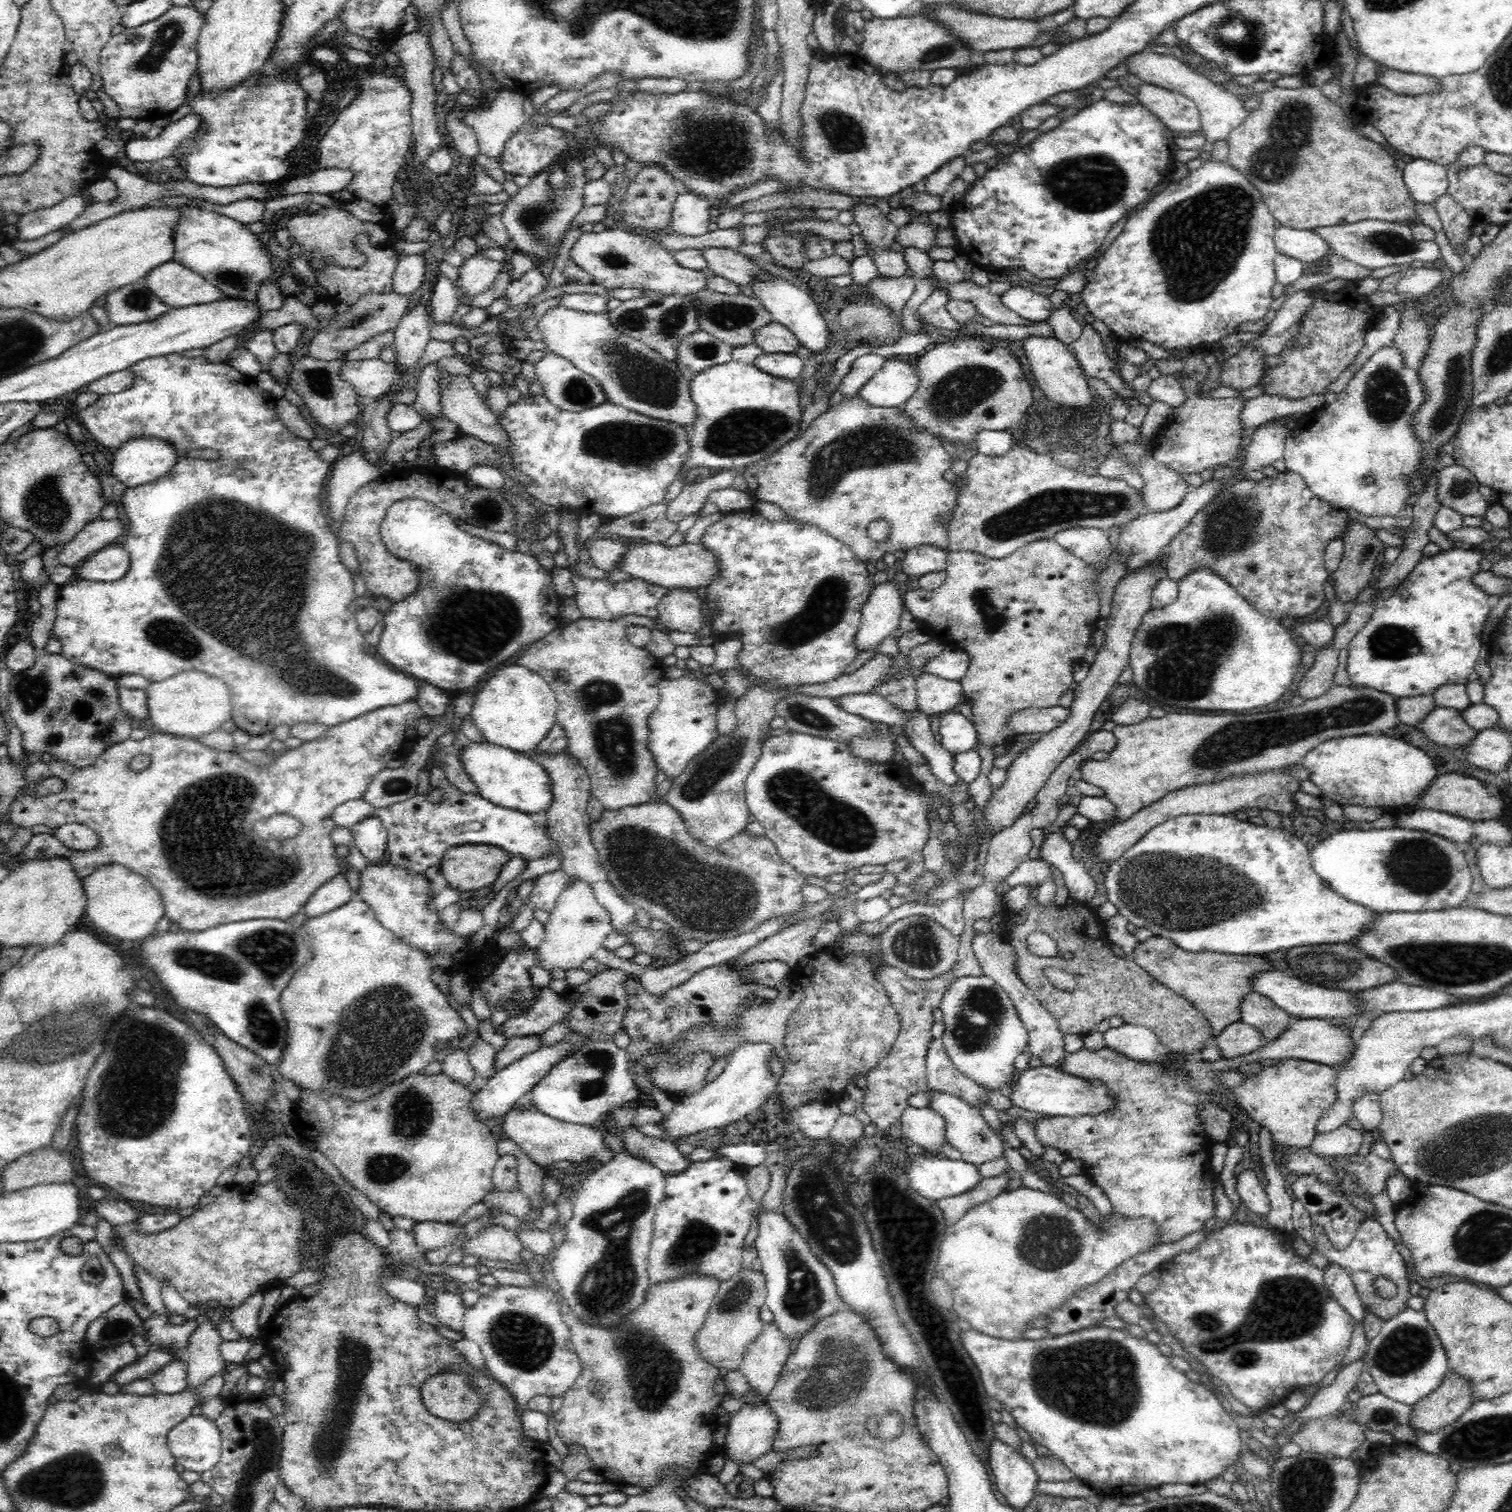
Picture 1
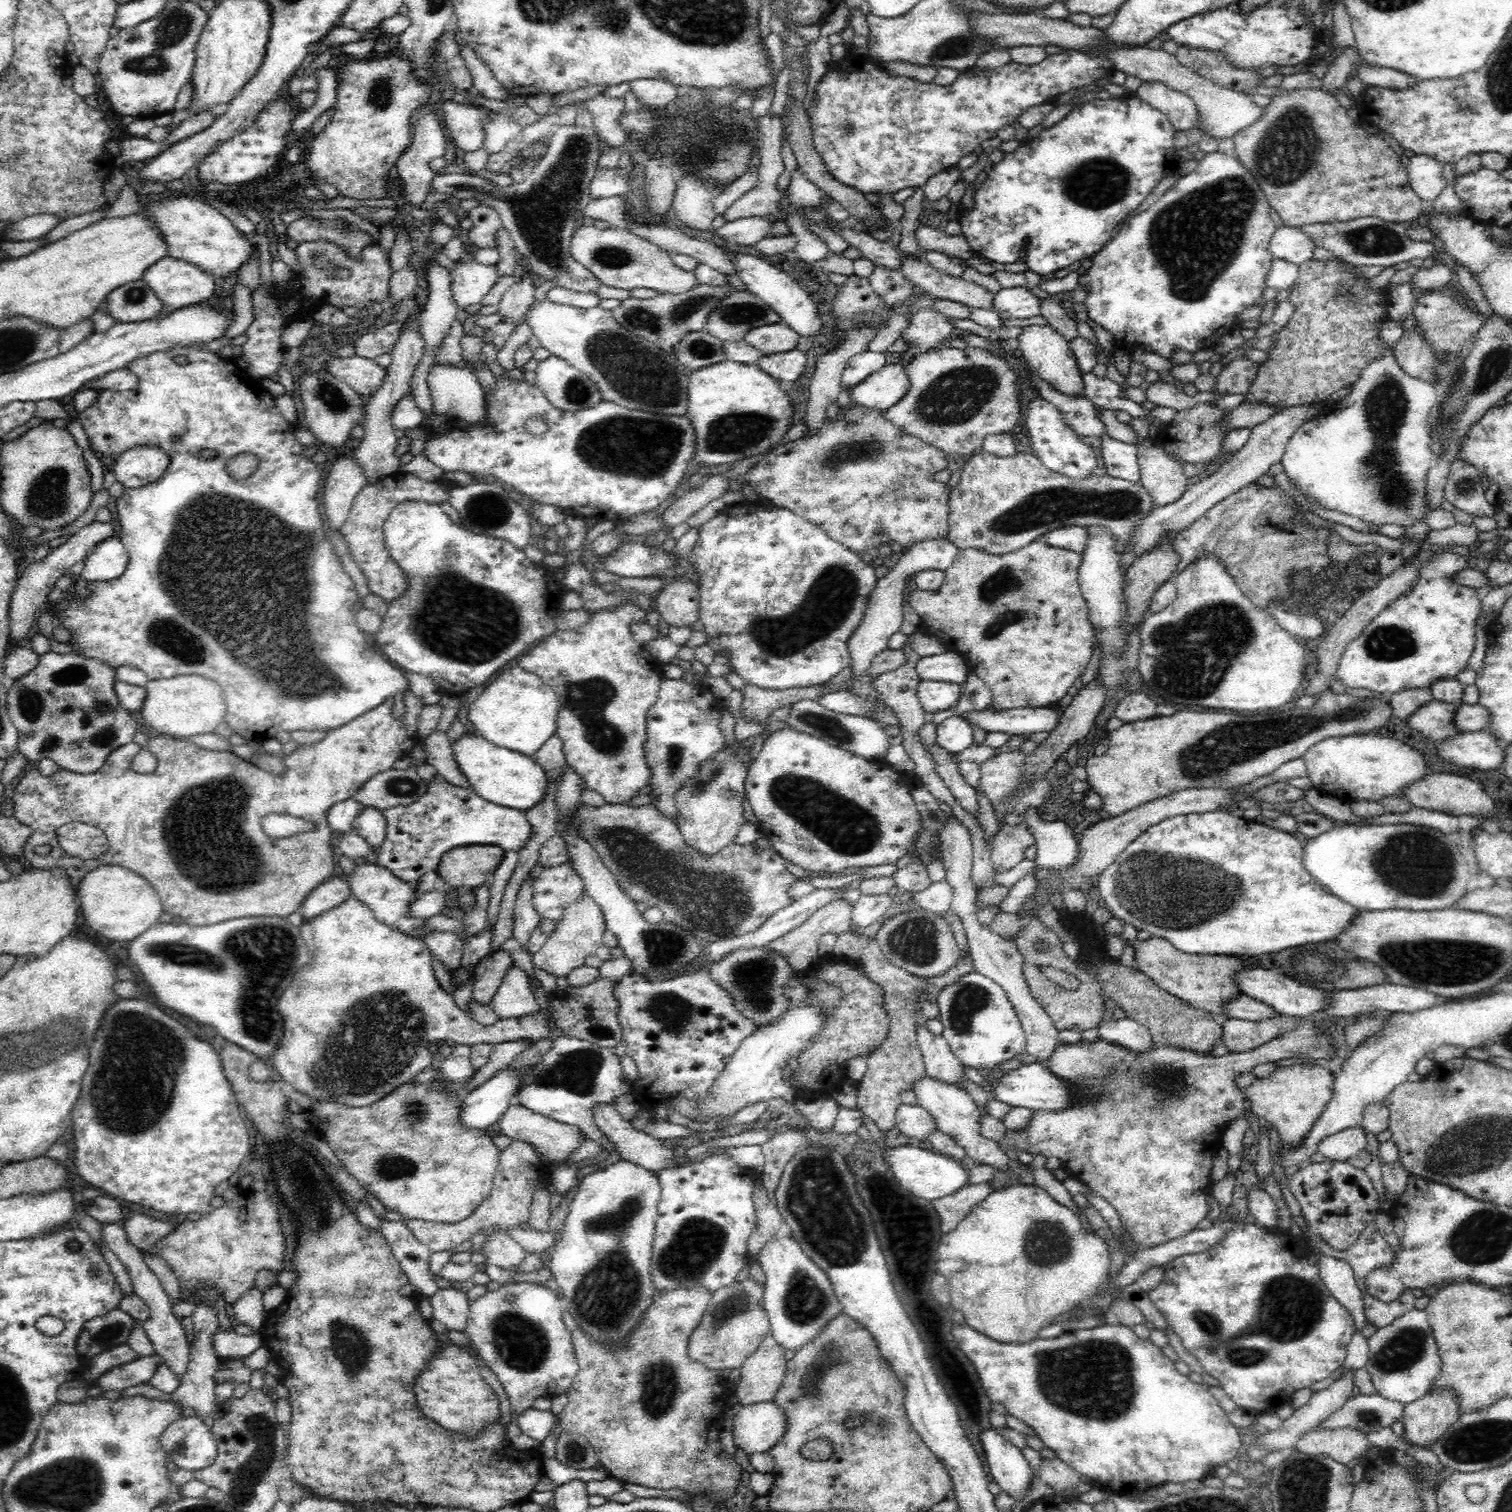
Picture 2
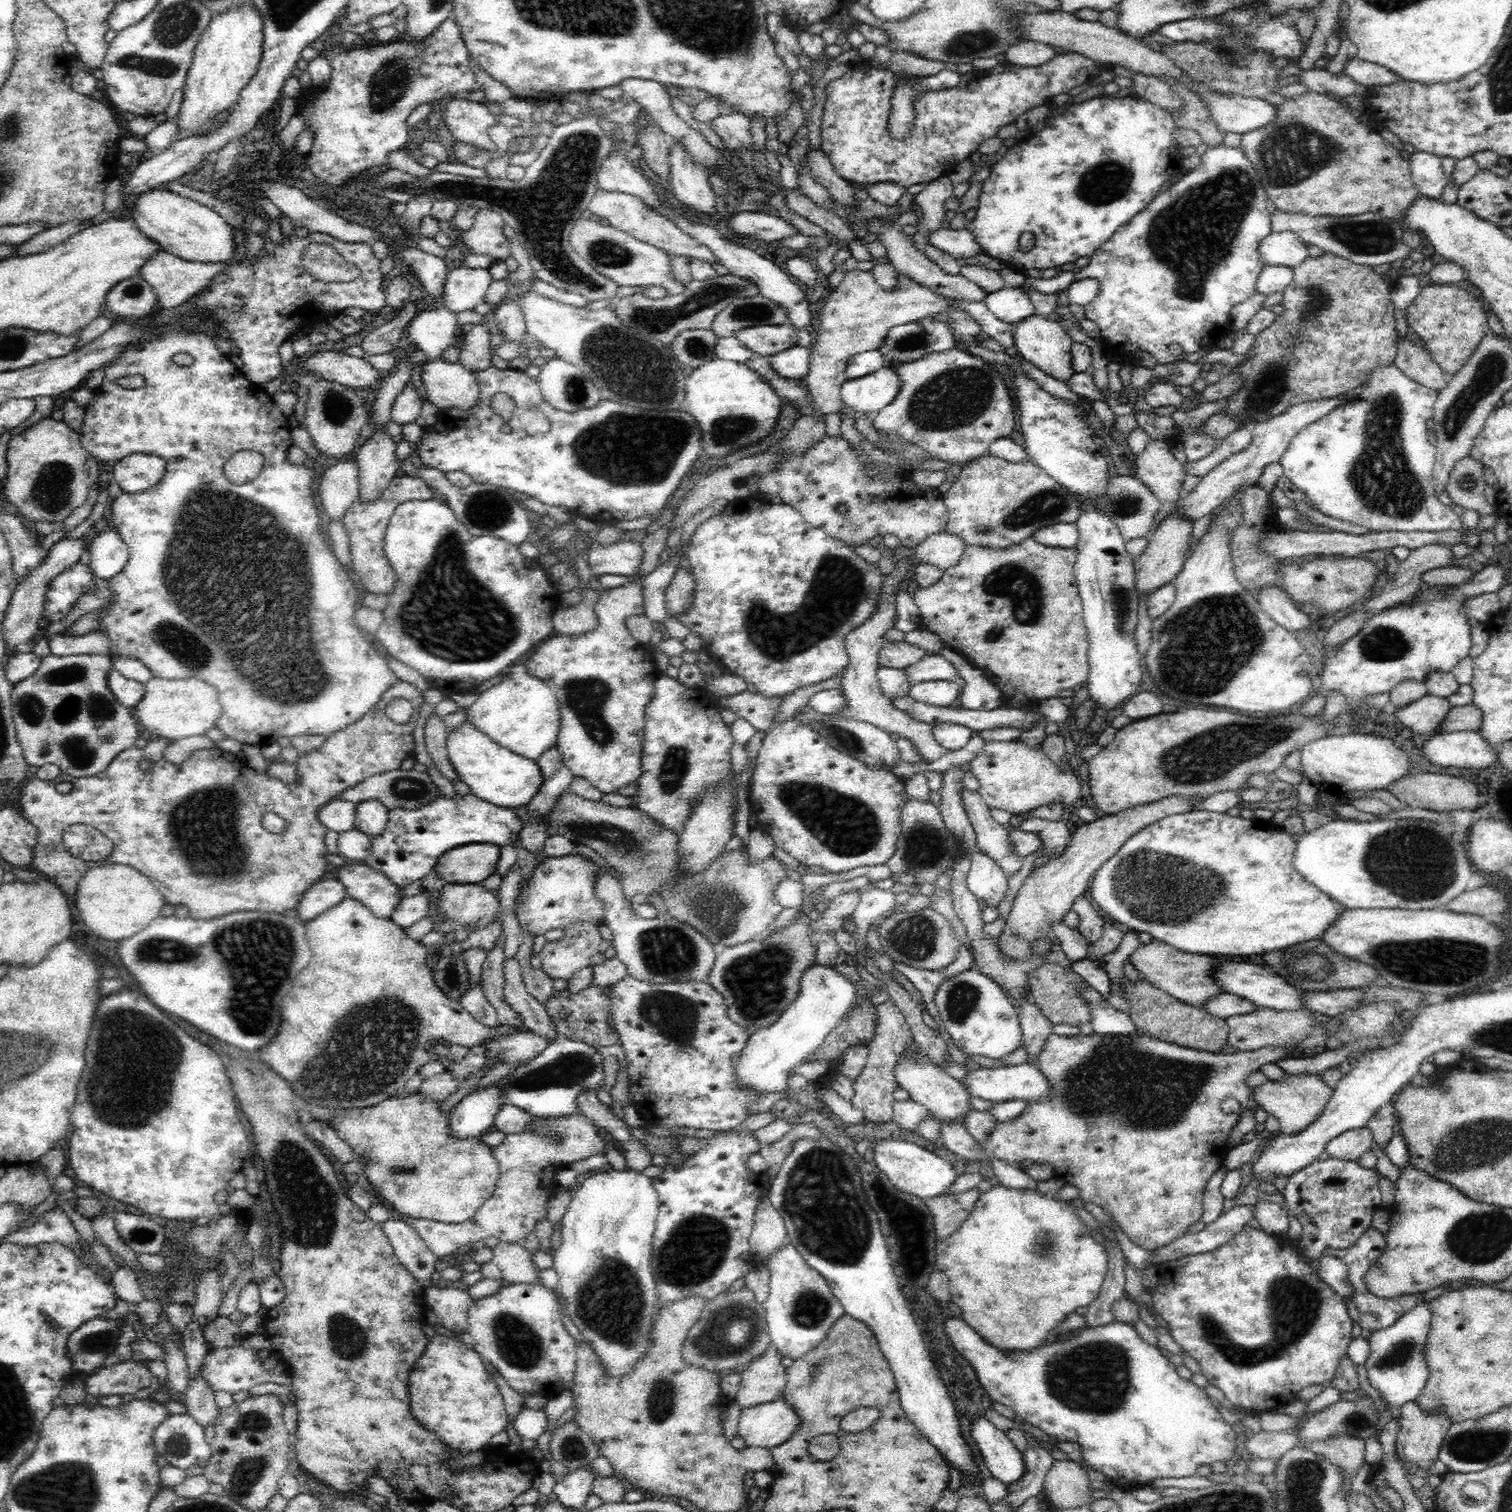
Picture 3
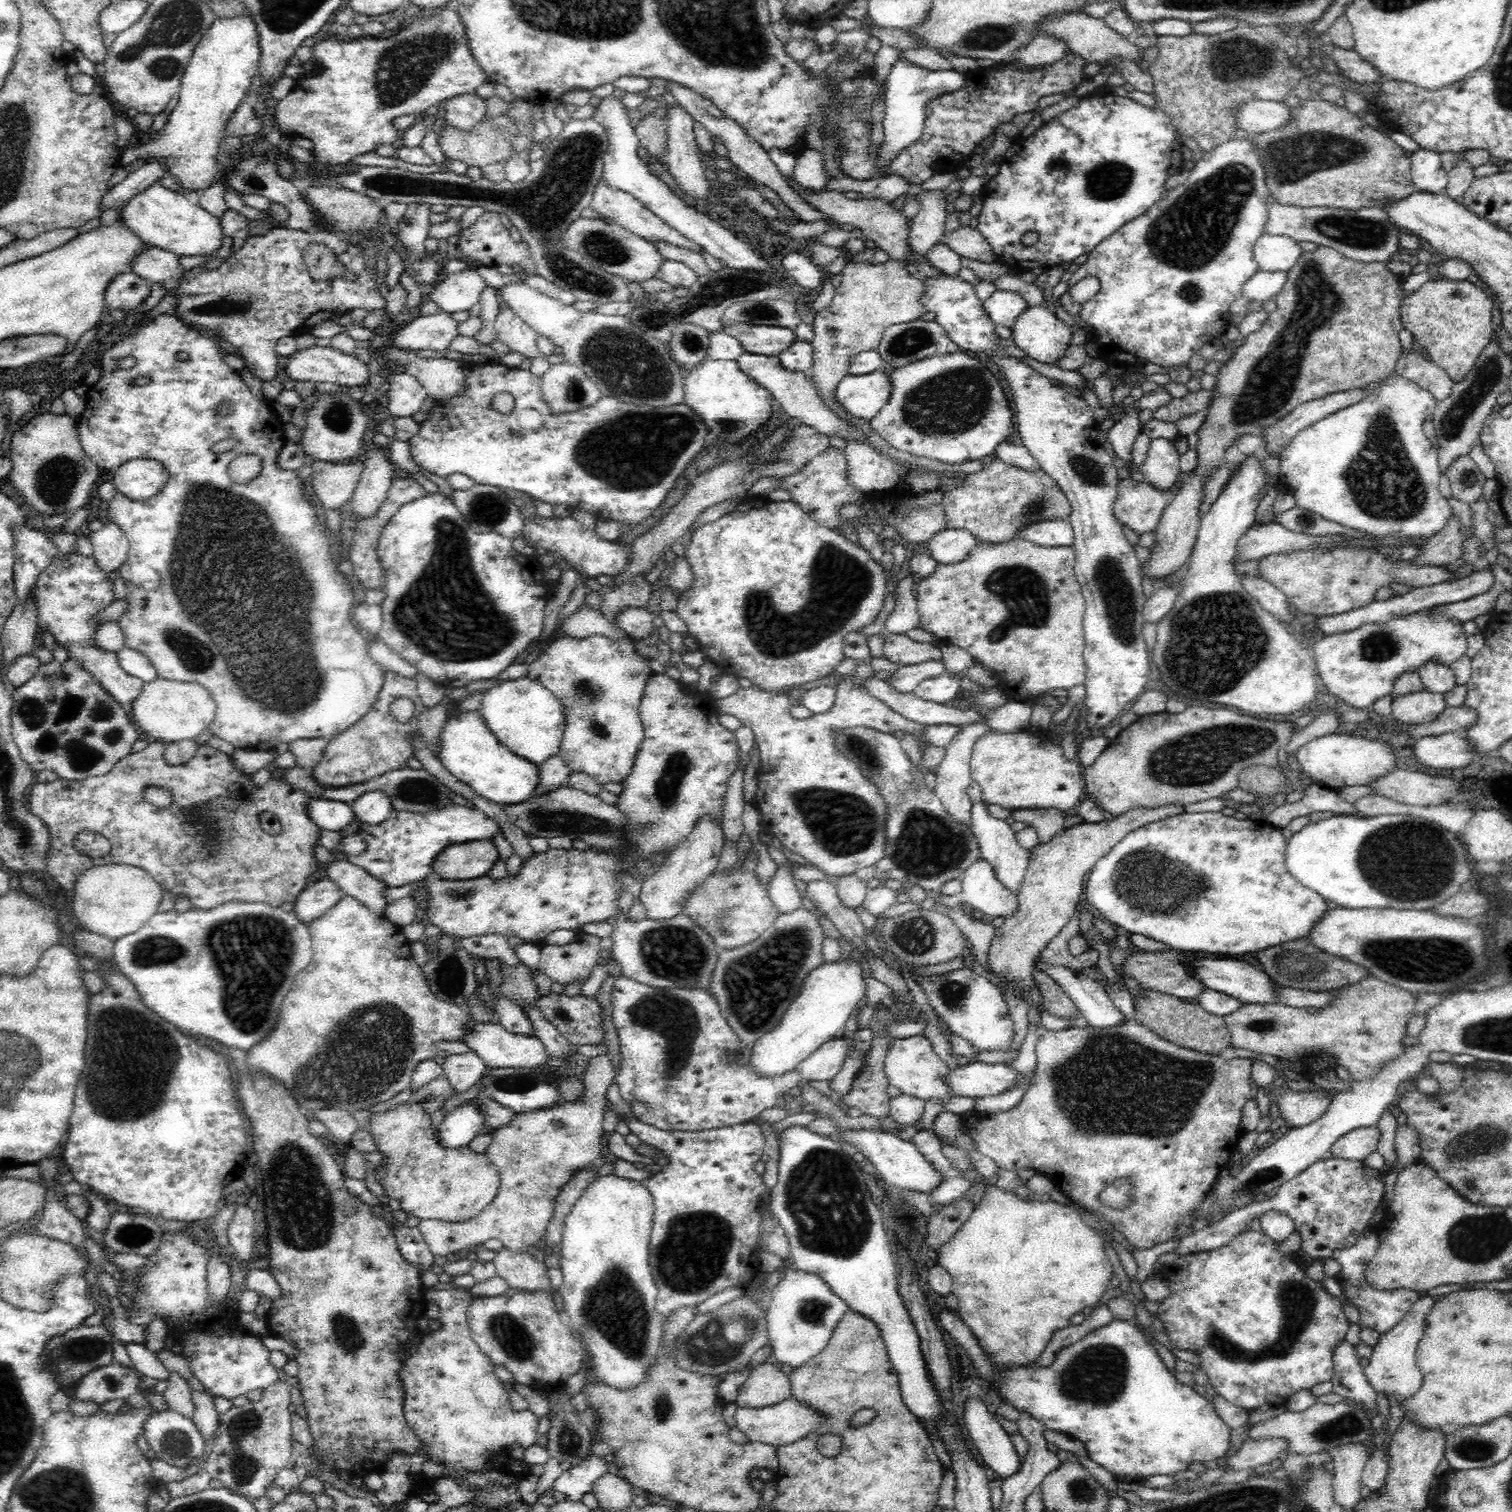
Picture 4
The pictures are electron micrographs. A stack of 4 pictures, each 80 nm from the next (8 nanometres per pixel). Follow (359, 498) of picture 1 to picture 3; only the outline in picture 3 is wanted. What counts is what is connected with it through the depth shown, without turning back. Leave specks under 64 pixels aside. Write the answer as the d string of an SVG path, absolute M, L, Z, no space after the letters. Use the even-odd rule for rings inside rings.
M400 473L394 477L390 486L383 492L383 495L374 502L362 503L358 498L348 507L342 516L346 532L349 536L350 557L352 557L353 570L360 576L363 586L369 594L390 594L396 575L392 574L392 567L388 565L388 559L382 551L383 538L391 515L396 507L406 501L428 500L432 497L432 492L427 484L419 478L410 477Z

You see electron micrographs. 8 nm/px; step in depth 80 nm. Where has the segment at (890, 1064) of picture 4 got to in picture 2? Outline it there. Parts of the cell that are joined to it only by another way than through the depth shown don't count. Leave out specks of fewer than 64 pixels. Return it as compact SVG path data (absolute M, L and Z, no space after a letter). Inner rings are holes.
M924 1074L924 1076L920 1076L918 1080L912 1082L912 1088L910 1089L916 1095L916 1104L924 1107L924 1110L927 1110L932 1115L932 1118L936 1121L937 1129L940 1132L944 1132L944 1134L948 1134L948 1136L953 1136L957 1140L957 1144L965 1150L968 1158L971 1158L975 1164L988 1165L997 1171L1002 1171L1013 1182L1014 1179L1017 1181L1018 1185L1016 1186L1026 1186L1024 1179L1010 1169L1006 1153L998 1147L998 1143L980 1135L978 1120L981 1111L962 1085L958 1085L956 1082L936 1080Z

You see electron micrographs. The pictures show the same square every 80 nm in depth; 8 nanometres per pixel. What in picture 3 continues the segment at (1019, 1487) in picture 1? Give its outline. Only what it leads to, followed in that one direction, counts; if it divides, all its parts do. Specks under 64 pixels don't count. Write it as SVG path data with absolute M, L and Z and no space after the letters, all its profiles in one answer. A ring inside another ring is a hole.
M985 1414L972 1418L970 1435L994 1478L1006 1486L1022 1478L1023 1454L1014 1447L1005 1431L998 1429Z

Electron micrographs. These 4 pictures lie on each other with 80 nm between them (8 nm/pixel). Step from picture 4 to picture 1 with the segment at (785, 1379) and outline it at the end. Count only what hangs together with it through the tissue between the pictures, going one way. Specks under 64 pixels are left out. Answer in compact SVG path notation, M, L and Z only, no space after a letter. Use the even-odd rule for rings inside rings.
M766 1324L760 1336L747 1346L739 1371L744 1375L750 1390L744 1395L767 1400L779 1381L786 1364L790 1341L780 1335L774 1324Z

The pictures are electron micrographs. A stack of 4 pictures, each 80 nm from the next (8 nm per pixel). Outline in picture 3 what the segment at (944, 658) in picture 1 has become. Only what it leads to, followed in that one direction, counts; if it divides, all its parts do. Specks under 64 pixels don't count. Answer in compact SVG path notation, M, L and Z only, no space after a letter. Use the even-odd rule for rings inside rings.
M940 654L925 656L912 666L903 668L902 673L906 675L909 686L932 680L952 681L960 688L965 684L954 665L948 663Z

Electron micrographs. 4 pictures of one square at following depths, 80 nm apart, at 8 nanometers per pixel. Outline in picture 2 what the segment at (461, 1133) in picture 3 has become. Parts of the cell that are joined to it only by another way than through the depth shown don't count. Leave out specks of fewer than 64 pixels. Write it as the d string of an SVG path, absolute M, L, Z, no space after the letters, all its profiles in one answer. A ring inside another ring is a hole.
M529 1066L516 1071L498 1071L484 1084L464 1095L458 1112L462 1127L486 1131L488 1126L497 1122L513 1103L522 1080L520 1071L526 1067Z

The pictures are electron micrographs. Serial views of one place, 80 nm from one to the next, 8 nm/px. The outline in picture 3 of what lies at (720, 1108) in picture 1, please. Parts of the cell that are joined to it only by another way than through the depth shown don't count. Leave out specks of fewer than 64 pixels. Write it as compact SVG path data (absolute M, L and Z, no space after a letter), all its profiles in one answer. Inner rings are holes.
M818 964L804 971L799 987L794 1002L780 1018L772 1026L757 1030L755 1035L747 1039L734 1064L741 1086L768 1093L788 1090L786 1078L837 1028L843 1016L854 1006L857 997L855 983L832 966Z

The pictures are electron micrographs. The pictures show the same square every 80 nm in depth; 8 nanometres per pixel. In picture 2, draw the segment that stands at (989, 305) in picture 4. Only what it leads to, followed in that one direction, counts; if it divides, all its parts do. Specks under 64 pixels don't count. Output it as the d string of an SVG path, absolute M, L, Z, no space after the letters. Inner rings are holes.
M1024 287L1001 288L992 296L992 310L1000 319L1030 318L1040 314L1038 297Z

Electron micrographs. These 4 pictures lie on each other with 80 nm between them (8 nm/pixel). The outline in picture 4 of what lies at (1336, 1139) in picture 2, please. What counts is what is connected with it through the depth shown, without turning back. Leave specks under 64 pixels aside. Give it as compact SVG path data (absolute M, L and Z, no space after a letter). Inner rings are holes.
M1375 1126L1351 1130L1331 1146L1333 1157L1364 1162L1368 1154L1377 1151L1379 1140L1380 1131Z

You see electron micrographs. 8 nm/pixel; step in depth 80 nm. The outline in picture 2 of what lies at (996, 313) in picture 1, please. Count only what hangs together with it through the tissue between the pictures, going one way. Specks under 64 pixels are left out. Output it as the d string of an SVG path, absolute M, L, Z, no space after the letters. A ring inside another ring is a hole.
M890 243L897 248L898 259L901 261L898 270L901 270L903 278L912 283L914 288L920 288L934 298L953 300L969 308L976 306L992 310L994 293L974 282L968 282L961 277L950 277L934 269L925 258L904 255L900 251L900 244Z

